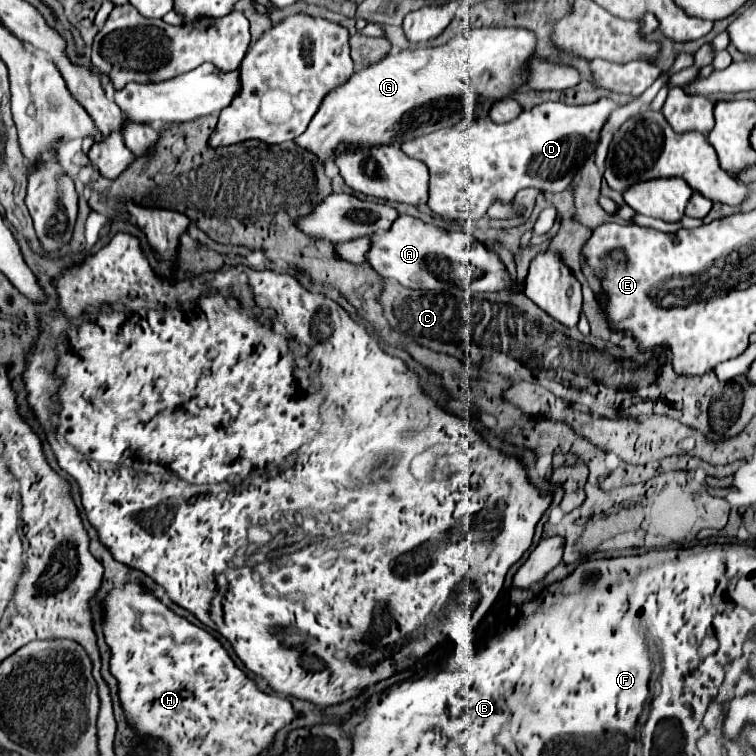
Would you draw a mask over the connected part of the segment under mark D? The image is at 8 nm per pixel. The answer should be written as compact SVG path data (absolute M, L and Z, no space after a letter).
M601 97L589 105L567 105L563 101L547 101L529 111L523 111L515 121L497 125L489 117L481 119L465 119L449 129L439 129L425 137L407 141L401 145L403 153L413 159L423 161L431 173L431 189L429 189L429 209L447 221L463 219L477 221L487 213L487 207L499 199L507 203L515 197L517 191L525 187L535 187L543 193L561 193L573 183L573 175L581 171L581 167L595 155L599 145L601 131L615 109L623 107L615 103L611 97Z

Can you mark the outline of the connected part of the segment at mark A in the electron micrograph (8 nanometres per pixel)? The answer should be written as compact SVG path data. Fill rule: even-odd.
M401 215L395 219L389 231L383 235L371 235L369 239L371 251L367 251L365 261L373 271L379 273L379 277L393 279L403 287L433 291L441 291L451 285L459 285L461 289L471 291L517 289L497 255L485 249L485 245L473 239L473 235L465 235L461 231L445 231L415 217Z

